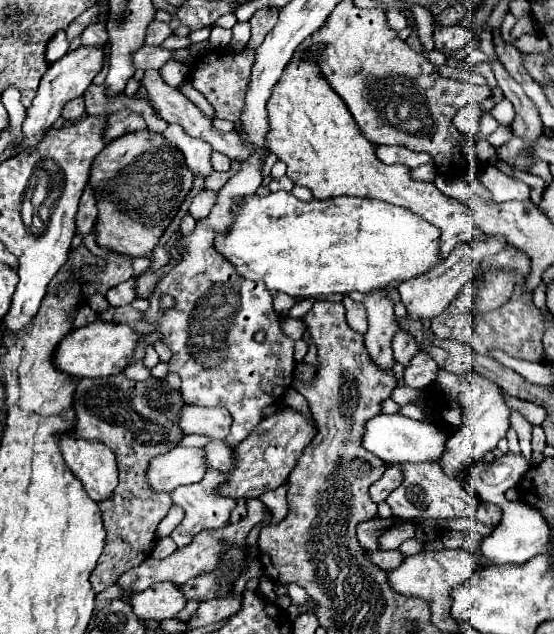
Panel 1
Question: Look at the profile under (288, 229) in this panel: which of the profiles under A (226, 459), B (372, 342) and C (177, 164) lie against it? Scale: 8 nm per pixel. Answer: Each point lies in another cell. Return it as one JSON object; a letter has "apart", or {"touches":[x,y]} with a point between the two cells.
{"A":"apart","B":{"touches":[374,289]},"C":"apart"}

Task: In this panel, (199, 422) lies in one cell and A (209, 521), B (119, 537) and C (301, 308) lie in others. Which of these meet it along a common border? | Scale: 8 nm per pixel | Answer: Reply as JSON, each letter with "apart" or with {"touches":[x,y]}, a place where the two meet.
{"A":"apart","B":{"touches":[176,421]},"C":"apart"}

